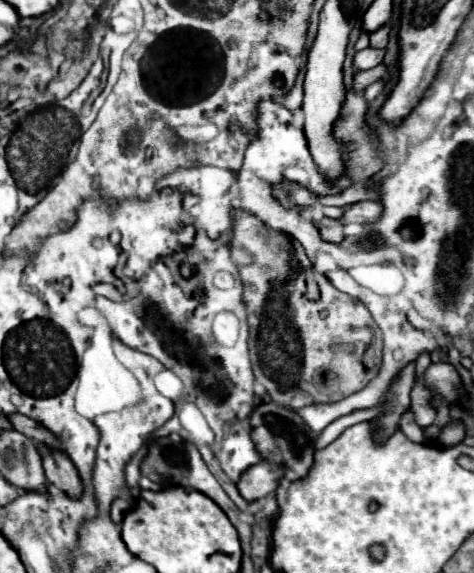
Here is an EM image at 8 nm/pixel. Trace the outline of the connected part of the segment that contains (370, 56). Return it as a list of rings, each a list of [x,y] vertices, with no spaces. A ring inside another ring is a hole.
[[[364,49],[364,51],[358,51],[358,53],[354,55],[352,67],[354,67],[356,73],[368,71],[368,69],[380,65],[382,57],[384,57],[384,49]]]

